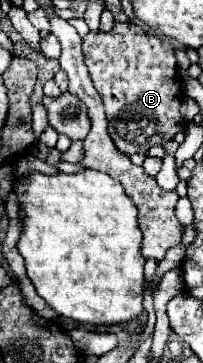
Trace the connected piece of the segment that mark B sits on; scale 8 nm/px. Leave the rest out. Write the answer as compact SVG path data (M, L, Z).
M115 21L113 29L107 33L87 33L83 37L83 53L95 89L105 103L109 135L119 151L125 155L145 153L151 145L171 139L173 131L165 131L165 121L175 123L175 133L185 129L185 121L179 113L181 81L177 59L167 39L149 35L135 23Z

